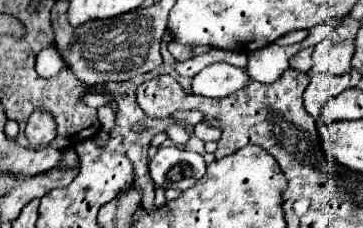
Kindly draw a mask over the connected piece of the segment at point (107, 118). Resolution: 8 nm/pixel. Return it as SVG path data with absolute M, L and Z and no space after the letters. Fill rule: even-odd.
M108 104L98 108L98 118L100 118L100 124L102 124L102 128L106 132L110 132L114 128L114 112L112 112L112 108Z

